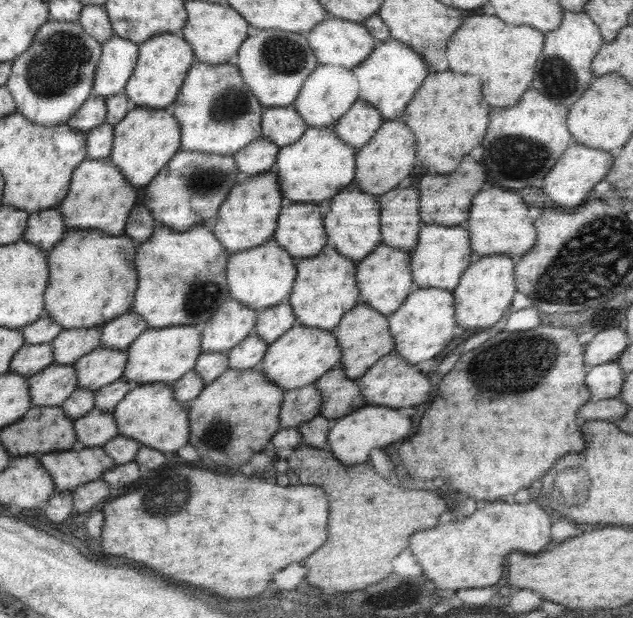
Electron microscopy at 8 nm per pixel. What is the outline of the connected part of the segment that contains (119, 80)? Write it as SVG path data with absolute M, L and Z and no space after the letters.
M113 35L102 42L93 82L92 95L107 99L122 93L137 64L139 45Z

